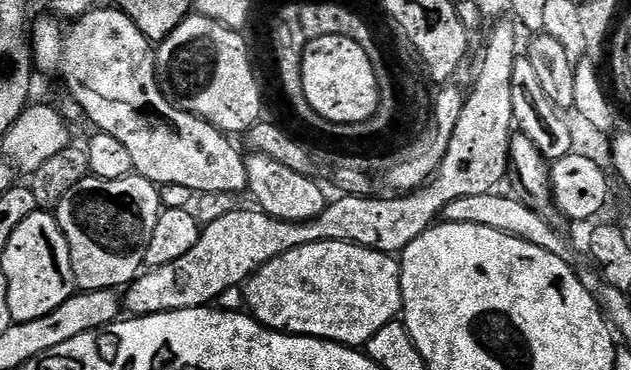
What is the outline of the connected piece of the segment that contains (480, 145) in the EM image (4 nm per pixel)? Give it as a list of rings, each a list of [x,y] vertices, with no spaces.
[[[498,24],[494,28],[494,33],[490,36],[490,41],[486,44],[486,53],[482,56],[482,70],[478,74],[478,81],[474,84],[474,89],[468,92],[464,106],[460,110],[460,122],[456,122],[456,130],[448,146],[444,150],[443,158],[441,157],[440,165],[437,167],[436,175],[425,186],[411,191],[409,194],[398,194],[402,196],[386,196],[383,200],[378,200],[377,195],[373,196],[344,196],[339,195],[338,200],[331,199],[327,203],[325,211],[318,216],[316,220],[305,220],[304,222],[288,222],[287,220],[281,220],[280,218],[272,218],[266,212],[261,210],[253,210],[254,212],[245,212],[245,210],[239,210],[228,214],[224,218],[219,218],[216,222],[205,225],[200,234],[200,238],[196,242],[196,246],[192,246],[192,250],[188,250],[188,254],[184,254],[184,258],[176,258],[176,262],[168,262],[168,266],[160,266],[159,268],[152,268],[143,271],[139,275],[138,279],[133,284],[129,285],[124,292],[124,308],[131,317],[136,316],[151,316],[152,314],[160,314],[161,312],[175,312],[176,310],[188,310],[189,308],[205,308],[213,305],[224,294],[224,290],[232,290],[233,288],[242,288],[246,281],[250,279],[254,273],[259,272],[265,264],[272,263],[276,258],[280,258],[280,254],[288,254],[288,250],[296,250],[300,246],[308,246],[312,242],[320,242],[321,240],[327,240],[328,242],[348,242],[349,244],[355,244],[356,246],[364,246],[365,248],[371,248],[377,252],[384,252],[387,254],[401,254],[405,248],[412,242],[416,242],[416,238],[420,238],[420,234],[424,234],[431,228],[431,226],[445,213],[447,206],[452,202],[456,202],[456,198],[468,198],[472,194],[488,194],[495,191],[499,187],[498,183],[501,182],[505,176],[511,171],[510,167],[510,146],[516,135],[516,121],[514,118],[514,106],[512,104],[513,90],[514,90],[514,67],[516,62],[520,58],[520,52],[518,52],[518,36],[514,33],[515,25],[510,24]]]

